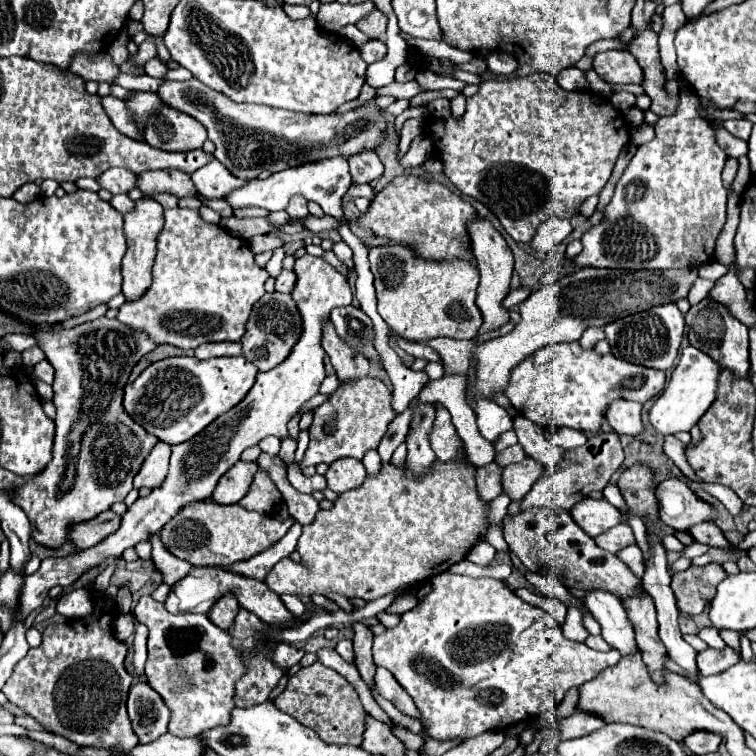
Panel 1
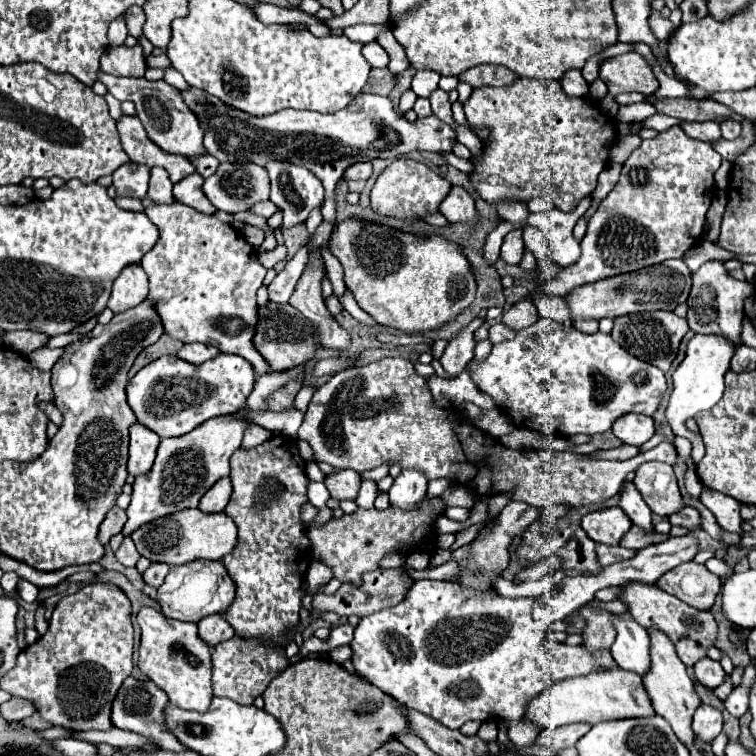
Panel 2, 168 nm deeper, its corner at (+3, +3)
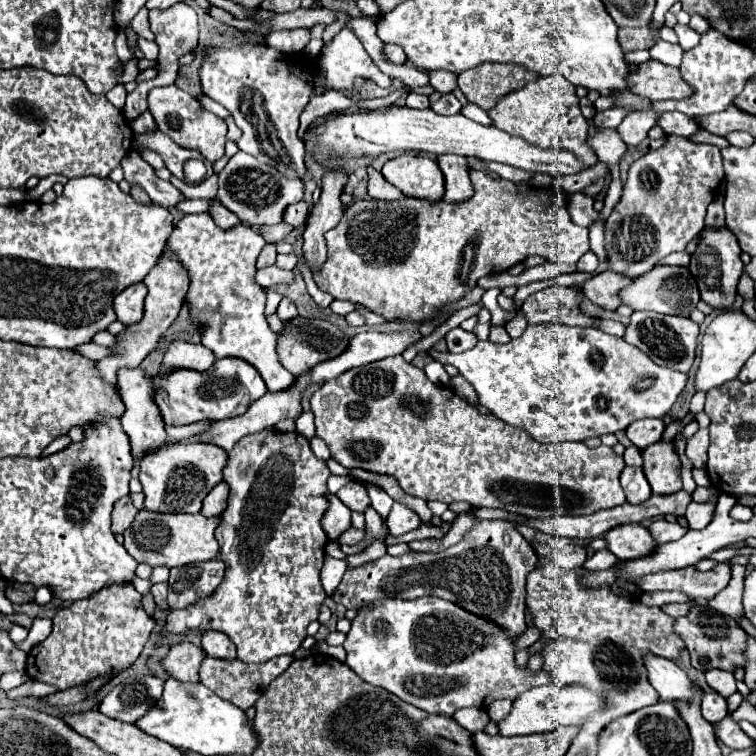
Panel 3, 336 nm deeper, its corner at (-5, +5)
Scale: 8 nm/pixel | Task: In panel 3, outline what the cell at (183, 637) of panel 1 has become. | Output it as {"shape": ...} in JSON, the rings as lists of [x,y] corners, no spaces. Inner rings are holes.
{"shape":[[[178,643],[170,647],[166,659],[162,661],[166,671],[178,681],[198,681],[198,667],[206,655],[192,643]]]}

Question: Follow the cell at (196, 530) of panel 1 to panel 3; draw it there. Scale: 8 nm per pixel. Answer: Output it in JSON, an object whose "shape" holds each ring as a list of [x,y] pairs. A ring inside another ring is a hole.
{"shape":[[[138,511],[132,525],[124,531],[124,549],[138,561],[150,567],[180,567],[194,561],[206,561],[218,557],[218,541],[214,531],[218,527],[218,517],[206,519],[204,515],[186,513],[154,513]]]}

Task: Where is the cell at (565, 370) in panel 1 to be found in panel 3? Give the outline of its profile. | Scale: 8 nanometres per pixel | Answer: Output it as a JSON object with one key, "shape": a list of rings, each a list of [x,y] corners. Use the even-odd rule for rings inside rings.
{"shape":[[[530,325],[518,339],[512,339],[506,345],[478,341],[470,351],[458,355],[434,351],[432,357],[442,365],[454,365],[474,387],[482,407],[508,425],[528,431],[538,443],[584,441],[604,433],[618,433],[644,417],[662,417],[672,409],[688,379],[686,373],[656,365],[638,347],[596,327]]]}

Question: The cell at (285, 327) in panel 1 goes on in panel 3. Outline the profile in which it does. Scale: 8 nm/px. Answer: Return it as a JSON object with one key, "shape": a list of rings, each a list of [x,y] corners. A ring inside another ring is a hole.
{"shape":[[[296,317],[290,323],[284,323],[282,335],[278,337],[278,355],[280,355],[280,363],[290,373],[300,377],[300,375],[306,375],[310,369],[314,369],[318,363],[342,355],[342,351],[346,351],[348,343],[350,343],[350,337],[344,335],[336,325],[332,325],[328,321],[320,321],[320,319]]]}

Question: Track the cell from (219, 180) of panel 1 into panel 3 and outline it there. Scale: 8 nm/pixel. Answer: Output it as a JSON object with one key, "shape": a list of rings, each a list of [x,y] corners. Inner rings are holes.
{"shape":[[[238,151],[218,175],[218,201],[230,209],[240,221],[248,225],[276,225],[282,221],[282,215],[288,205],[302,201],[304,181],[288,179],[278,169],[260,163],[252,155]]]}

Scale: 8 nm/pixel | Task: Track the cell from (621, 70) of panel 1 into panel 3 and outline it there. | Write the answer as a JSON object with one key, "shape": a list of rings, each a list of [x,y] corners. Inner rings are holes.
{"shape":[[[654,59],[642,63],[636,73],[630,73],[628,83],[634,93],[648,97],[650,101],[686,99],[694,93],[694,89],[682,79],[680,69]]]}

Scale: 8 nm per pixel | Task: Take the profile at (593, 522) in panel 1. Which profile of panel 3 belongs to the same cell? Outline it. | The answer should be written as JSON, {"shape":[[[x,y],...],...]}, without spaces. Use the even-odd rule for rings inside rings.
{"shape":[[[634,523],[628,527],[614,527],[614,531],[608,531],[604,539],[608,541],[610,551],[620,561],[642,559],[644,555],[652,555],[658,545],[650,535],[650,531],[644,529],[640,523]]]}

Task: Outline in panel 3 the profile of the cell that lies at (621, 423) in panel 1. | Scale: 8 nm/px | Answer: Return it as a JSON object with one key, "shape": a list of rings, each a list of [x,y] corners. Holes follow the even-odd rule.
{"shape":[[[638,419],[638,423],[632,423],[626,429],[626,433],[628,433],[628,439],[636,447],[644,449],[644,447],[660,441],[660,437],[664,433],[664,423],[660,419]]]}

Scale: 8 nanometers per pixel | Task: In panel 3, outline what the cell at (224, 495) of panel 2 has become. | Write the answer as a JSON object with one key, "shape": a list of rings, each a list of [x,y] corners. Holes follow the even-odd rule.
{"shape":[[[218,483],[218,485],[206,495],[200,513],[206,515],[206,517],[220,517],[222,511],[226,509],[226,495],[228,495],[226,483]]]}

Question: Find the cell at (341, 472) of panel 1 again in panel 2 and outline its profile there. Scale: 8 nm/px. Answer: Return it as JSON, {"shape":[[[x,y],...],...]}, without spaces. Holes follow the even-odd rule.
{"shape":[[[354,469],[336,471],[326,475],[324,485],[334,499],[356,499],[360,489],[360,473]]]}

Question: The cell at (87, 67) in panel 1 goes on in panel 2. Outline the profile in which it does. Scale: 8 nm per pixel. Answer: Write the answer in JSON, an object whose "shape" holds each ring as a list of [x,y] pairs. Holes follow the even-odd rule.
{"shape":[[[98,71],[98,81],[102,81],[116,99],[130,99],[136,105],[136,115],[142,121],[148,137],[166,153],[176,155],[200,155],[202,147],[202,129],[196,115],[186,107],[178,89],[170,87],[166,81],[148,81],[146,77],[118,77]]]}

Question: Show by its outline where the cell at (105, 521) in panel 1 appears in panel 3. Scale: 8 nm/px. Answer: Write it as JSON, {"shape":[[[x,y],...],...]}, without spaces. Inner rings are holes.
{"shape":[[[130,495],[118,499],[112,509],[112,533],[124,533],[126,527],[130,527],[130,523],[134,521],[136,513],[138,509],[132,505]]]}

